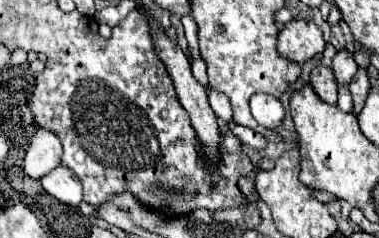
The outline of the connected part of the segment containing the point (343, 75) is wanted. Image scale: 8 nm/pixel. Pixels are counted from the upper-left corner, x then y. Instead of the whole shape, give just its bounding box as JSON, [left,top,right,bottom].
[332,49,358,87]

